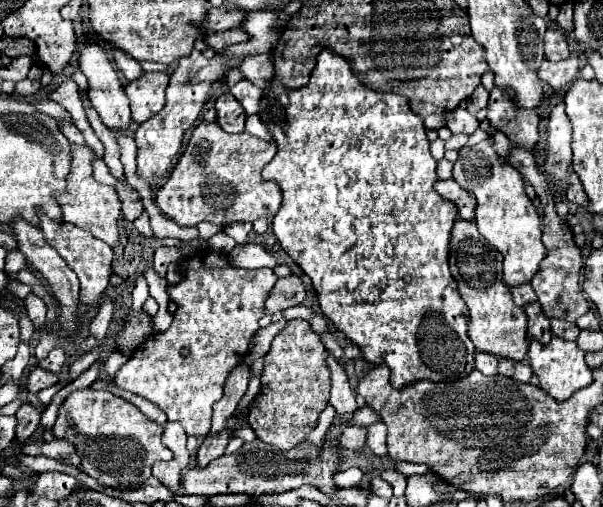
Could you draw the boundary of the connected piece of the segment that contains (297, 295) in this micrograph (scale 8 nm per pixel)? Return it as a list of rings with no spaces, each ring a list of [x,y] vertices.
[[[292,274],[288,278],[280,278],[274,288],[270,290],[270,296],[266,300],[266,312],[274,314],[274,312],[282,312],[290,306],[302,304],[302,300],[306,298],[306,288],[300,280],[300,276]]]

